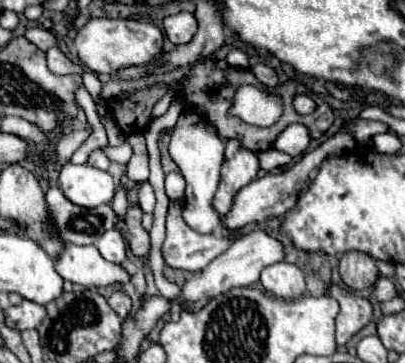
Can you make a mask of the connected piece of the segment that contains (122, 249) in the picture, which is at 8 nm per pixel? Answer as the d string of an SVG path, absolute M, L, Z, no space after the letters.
M116 229L106 231L94 245L106 261L122 263L126 259L126 245L124 245L124 239L122 239L120 231L116 231Z

